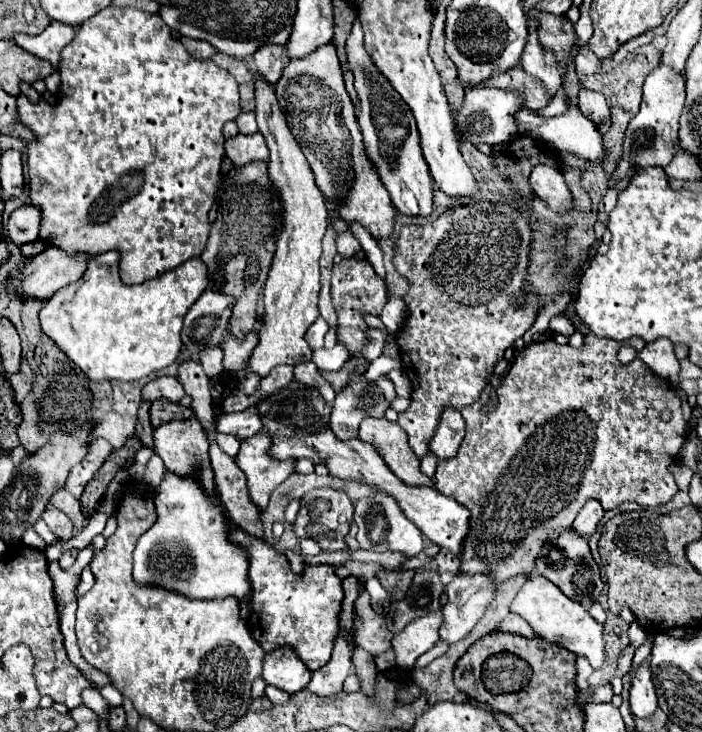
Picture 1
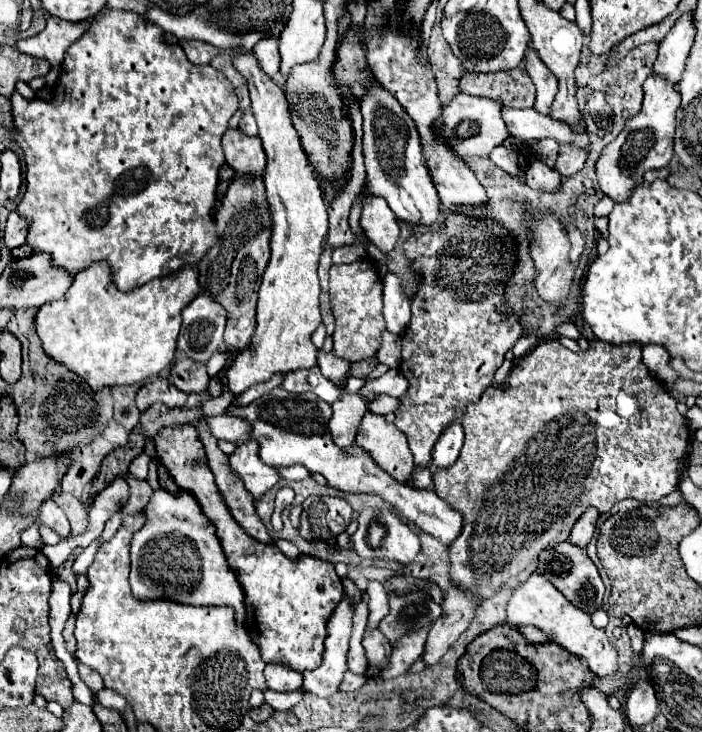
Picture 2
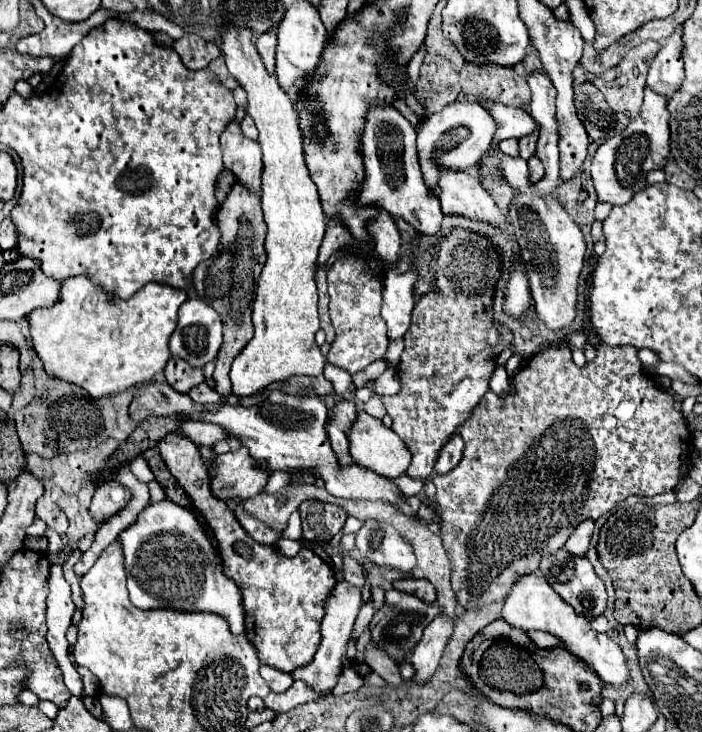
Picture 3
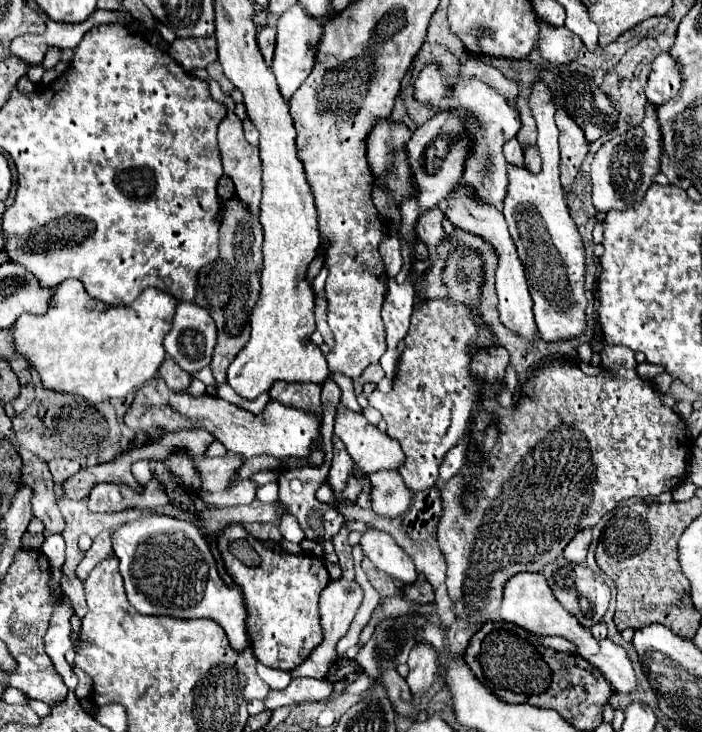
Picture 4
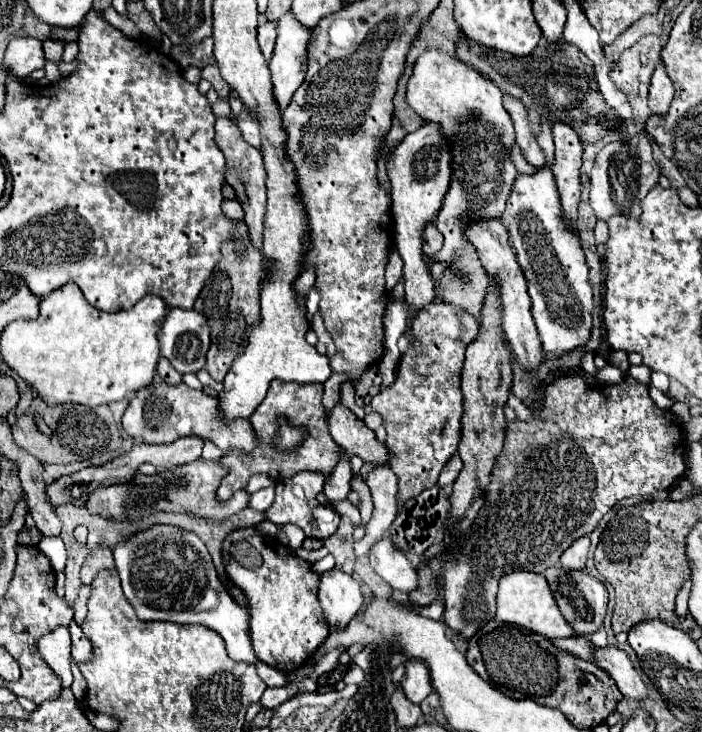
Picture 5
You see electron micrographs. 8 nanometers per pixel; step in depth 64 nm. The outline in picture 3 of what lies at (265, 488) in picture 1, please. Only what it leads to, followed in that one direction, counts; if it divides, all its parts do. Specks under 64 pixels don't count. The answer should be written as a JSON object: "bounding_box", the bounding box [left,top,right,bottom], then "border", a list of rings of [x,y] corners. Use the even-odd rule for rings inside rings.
{"bounding_box":[210,446,270,500],"border":[[[242,446],[234,452],[220,454],[210,466],[212,492],[222,500],[248,500],[262,492],[270,474],[258,466],[250,452]]]}

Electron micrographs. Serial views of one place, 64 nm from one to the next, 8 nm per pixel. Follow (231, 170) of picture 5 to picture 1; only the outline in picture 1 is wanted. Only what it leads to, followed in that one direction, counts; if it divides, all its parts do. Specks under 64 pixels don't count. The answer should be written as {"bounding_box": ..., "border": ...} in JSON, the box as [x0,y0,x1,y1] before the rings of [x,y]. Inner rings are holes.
{"bounding_box":[224,132,268,166],"border":[[[260,132],[244,136],[238,134],[236,138],[226,140],[224,144],[226,148],[226,156],[236,164],[236,166],[244,166],[250,164],[250,160],[268,160],[268,146],[264,142],[264,136]]]}

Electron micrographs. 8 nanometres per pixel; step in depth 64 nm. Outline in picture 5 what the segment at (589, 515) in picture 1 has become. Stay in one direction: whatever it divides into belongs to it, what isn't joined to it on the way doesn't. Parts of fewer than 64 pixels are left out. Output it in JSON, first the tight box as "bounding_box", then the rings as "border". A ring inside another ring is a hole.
{"bounding_box":[560,536,590,570],"border":[[[586,536],[586,538],[578,538],[578,542],[574,542],[574,546],[570,546],[570,548],[562,554],[562,558],[560,558],[562,566],[566,566],[566,568],[570,568],[570,570],[580,570],[580,568],[584,568],[584,564],[586,564],[586,554],[588,554],[588,546],[590,546],[590,538],[588,538],[588,536]]]}

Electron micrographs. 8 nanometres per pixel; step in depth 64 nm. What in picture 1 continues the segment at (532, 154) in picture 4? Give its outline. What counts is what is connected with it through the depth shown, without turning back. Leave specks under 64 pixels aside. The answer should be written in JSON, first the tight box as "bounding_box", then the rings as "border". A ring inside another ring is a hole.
{"bounding_box":[530,166,572,216],"border":[[[536,166],[530,174],[530,184],[538,198],[542,198],[550,210],[558,216],[568,214],[572,210],[572,194],[564,182],[560,170],[552,166]]]}

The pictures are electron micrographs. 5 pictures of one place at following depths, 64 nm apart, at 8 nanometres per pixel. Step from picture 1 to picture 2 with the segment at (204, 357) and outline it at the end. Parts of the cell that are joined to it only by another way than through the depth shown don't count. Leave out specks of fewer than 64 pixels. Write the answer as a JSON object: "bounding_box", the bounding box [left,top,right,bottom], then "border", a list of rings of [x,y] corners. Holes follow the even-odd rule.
{"bounding_box":[206,351,227,377],"border":[[[218,351],[206,362],[206,368],[210,377],[215,376],[226,364],[227,356],[224,352]]]}

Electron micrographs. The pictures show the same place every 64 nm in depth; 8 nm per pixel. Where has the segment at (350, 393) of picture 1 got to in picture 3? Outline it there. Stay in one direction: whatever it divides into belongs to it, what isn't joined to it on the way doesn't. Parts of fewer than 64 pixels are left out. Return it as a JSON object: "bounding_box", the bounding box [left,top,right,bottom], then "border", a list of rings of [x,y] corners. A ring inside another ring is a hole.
{"bounding_box":[328,400,358,466],"border":[[[340,400],[338,404],[334,404],[332,408],[332,418],[328,422],[328,436],[332,442],[334,452],[338,454],[338,462],[342,466],[348,466],[352,462],[350,452],[348,452],[348,438],[346,438],[346,430],[350,430],[350,426],[354,424],[354,418],[358,414],[358,406],[352,400]]]}

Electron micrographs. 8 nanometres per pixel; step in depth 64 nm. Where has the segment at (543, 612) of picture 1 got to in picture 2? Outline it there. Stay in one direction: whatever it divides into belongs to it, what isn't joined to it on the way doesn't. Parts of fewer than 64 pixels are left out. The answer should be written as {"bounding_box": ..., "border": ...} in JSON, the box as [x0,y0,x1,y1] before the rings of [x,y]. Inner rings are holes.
{"bounding_box":[508,574,616,676],"border":[[[532,574],[522,586],[514,590],[512,600],[508,602],[508,624],[530,624],[542,630],[550,640],[566,648],[570,654],[576,654],[596,676],[608,676],[616,672],[616,650],[610,644],[604,630],[594,628],[590,614],[578,610],[570,600],[566,600],[546,578]]]}

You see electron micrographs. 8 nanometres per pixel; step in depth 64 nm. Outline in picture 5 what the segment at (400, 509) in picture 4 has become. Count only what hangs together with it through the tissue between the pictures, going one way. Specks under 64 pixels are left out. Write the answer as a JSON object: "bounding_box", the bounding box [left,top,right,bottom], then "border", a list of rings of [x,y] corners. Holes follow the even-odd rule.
{"bounding_box":[354,466,400,556],"border":[[[380,466],[374,468],[368,478],[366,478],[372,500],[374,500],[374,514],[370,522],[366,524],[366,536],[360,542],[354,542],[354,552],[356,556],[364,556],[370,550],[370,544],[378,540],[380,536],[388,536],[390,522],[394,522],[400,506],[398,506],[398,476],[388,468]]]}

